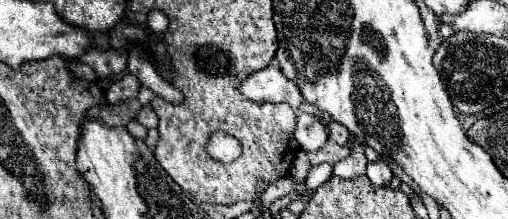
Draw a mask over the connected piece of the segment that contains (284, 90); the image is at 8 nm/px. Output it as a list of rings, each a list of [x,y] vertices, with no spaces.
[[[275,63],[275,67],[267,65],[265,69],[251,73],[239,89],[241,89],[241,93],[245,93],[245,97],[249,97],[251,101],[257,101],[257,103],[285,101],[293,109],[299,109],[299,105],[303,103],[303,95],[299,91],[299,87],[283,75],[283,71],[277,63]]]

